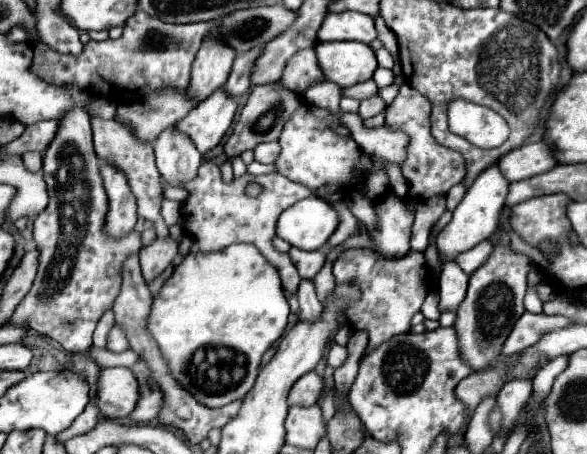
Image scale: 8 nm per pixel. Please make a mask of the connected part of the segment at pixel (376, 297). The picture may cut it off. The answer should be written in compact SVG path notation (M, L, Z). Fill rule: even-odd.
M367 248L345 250L333 262L335 284L355 284L361 294L347 308L347 320L353 330L365 330L369 336L363 356L373 352L383 342L397 334L407 334L411 328L411 318L419 312L423 300L429 294L429 272L421 252L411 250L401 260L385 260Z

